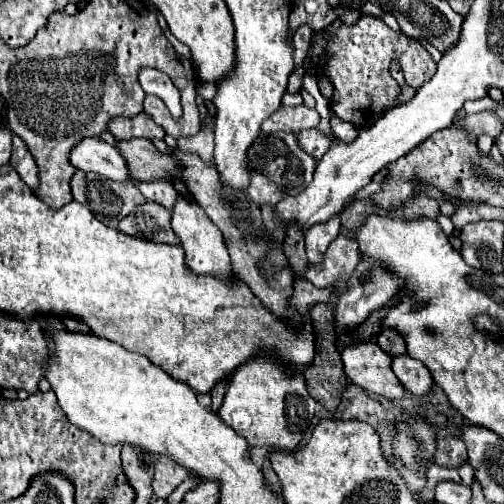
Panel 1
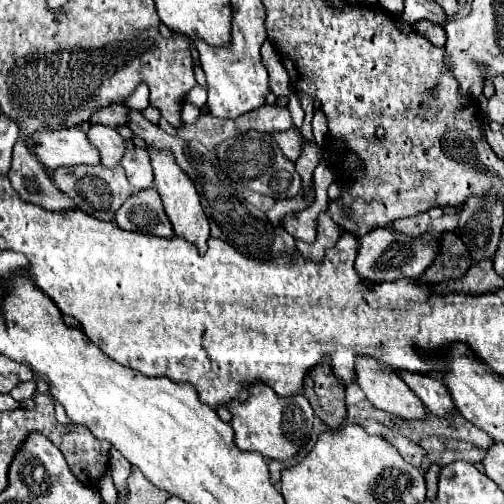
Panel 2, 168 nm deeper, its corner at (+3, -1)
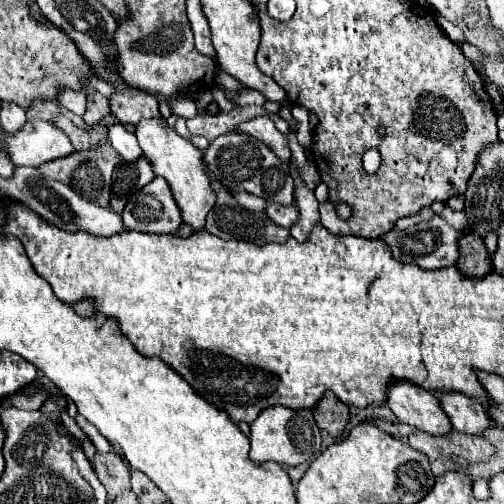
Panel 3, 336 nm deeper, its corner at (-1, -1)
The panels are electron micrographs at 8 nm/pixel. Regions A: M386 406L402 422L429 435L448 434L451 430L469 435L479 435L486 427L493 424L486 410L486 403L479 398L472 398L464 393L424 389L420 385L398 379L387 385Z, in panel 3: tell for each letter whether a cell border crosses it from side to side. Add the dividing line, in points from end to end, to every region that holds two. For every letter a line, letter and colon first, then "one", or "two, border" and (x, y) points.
A: two, border (435, 392), (439, 407), (447, 416), (453, 429)

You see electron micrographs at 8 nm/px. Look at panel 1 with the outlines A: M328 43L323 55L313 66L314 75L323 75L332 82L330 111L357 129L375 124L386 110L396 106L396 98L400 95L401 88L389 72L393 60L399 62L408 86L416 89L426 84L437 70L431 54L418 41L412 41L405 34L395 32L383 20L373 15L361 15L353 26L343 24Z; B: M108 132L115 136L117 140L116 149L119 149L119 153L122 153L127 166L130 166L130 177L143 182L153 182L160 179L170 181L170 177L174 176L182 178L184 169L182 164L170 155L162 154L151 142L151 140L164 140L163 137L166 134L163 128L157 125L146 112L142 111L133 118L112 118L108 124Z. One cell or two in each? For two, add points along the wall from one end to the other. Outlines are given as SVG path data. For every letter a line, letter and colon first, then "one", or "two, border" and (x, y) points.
A: one
B: two, border (150, 140), (142, 137), (131, 137), (117, 142)

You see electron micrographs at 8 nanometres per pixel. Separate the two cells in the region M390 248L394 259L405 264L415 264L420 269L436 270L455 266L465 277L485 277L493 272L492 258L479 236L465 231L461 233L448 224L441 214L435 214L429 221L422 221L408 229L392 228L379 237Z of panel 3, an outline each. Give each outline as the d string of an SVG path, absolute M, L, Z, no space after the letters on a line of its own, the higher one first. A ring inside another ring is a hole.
M435 214L429 221L419 222L408 229L392 228L388 233L381 235L379 239L386 243L394 259L399 262L415 264L420 269L436 270L455 266L459 258L459 237L461 234L461 231L448 224L441 214Z
M465 231L459 237L457 267L465 277L485 277L493 272L492 258L479 236Z

